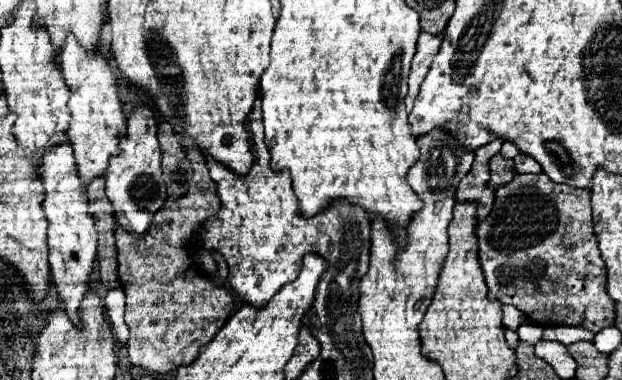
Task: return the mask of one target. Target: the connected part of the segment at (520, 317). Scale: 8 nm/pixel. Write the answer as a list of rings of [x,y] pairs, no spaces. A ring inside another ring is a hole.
[[[503,305],[503,325],[505,327],[509,327],[509,329],[515,331],[523,321],[525,321],[525,315],[521,311],[517,311],[511,305]]]

